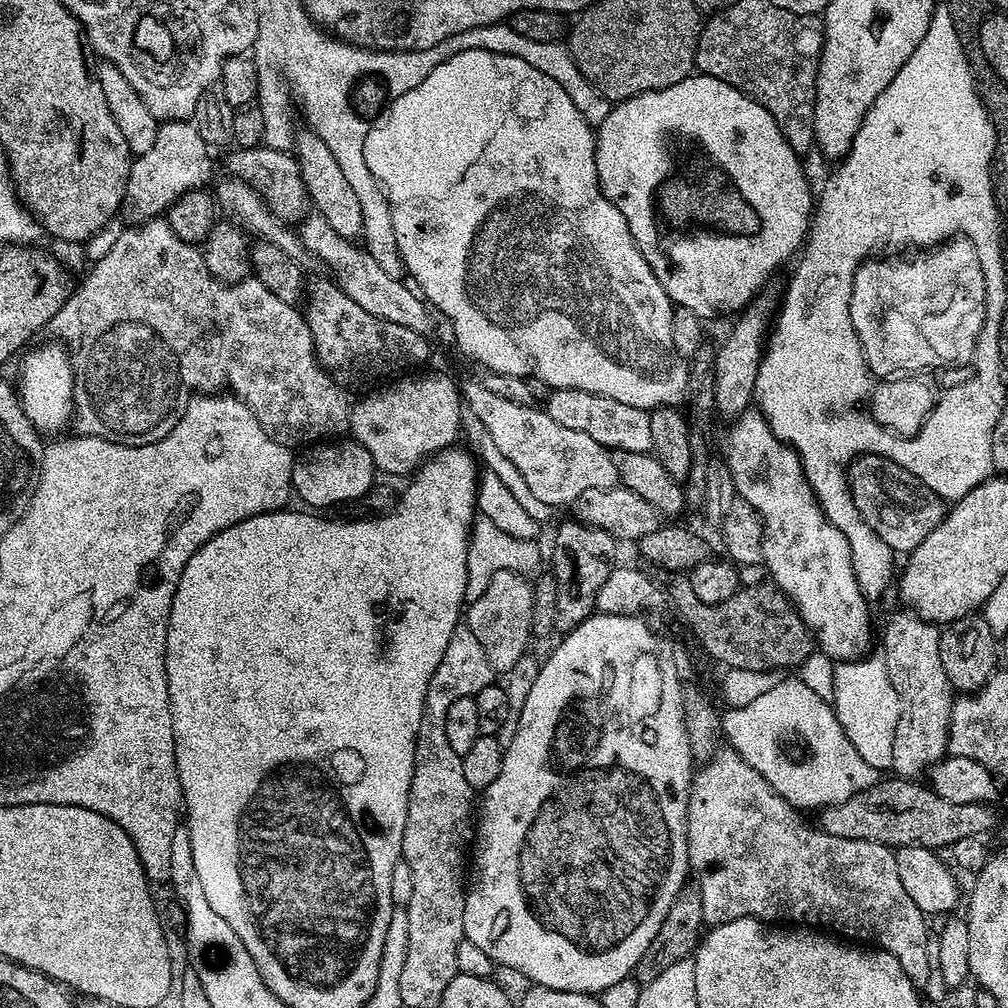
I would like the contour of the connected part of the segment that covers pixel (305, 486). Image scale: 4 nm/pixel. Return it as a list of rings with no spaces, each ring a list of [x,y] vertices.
[[[355,439],[328,440],[307,447],[293,459],[291,480],[293,493],[307,507],[324,510],[326,506],[363,499],[375,483],[376,467],[370,452]]]

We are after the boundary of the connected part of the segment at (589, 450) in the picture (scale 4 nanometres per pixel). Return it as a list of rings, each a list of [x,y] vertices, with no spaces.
[[[479,379],[462,384],[462,400],[467,411],[469,408],[473,418],[484,427],[501,458],[512,463],[513,470],[538,503],[572,506],[586,490],[617,487],[620,475],[612,461],[612,452],[594,442],[590,434],[558,426],[558,422],[539,407],[517,406],[506,398],[498,398],[490,394]]]

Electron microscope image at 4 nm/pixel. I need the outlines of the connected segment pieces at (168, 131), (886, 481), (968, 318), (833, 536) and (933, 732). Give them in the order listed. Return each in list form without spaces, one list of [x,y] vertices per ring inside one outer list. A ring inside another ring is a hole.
[[[169,120],[156,129],[154,146],[133,159],[128,171],[123,207],[129,208],[143,222],[167,213],[169,206],[182,194],[205,187],[212,174],[212,160],[208,157],[210,146],[198,134],[195,123],[187,120]]]
[[[871,454],[857,456],[852,461],[847,474],[852,485],[852,497],[864,513],[865,522],[872,527],[874,534],[878,534],[878,538],[882,538],[882,542],[886,542],[886,546],[892,548],[893,553],[913,552],[922,542],[922,538],[926,538],[930,530],[934,530],[944,521],[945,501],[941,500],[938,494],[934,494],[934,490],[925,486],[917,476],[910,474],[906,468],[898,466],[895,462],[887,460],[885,456]]]
[[[949,238],[933,247],[931,250],[916,250],[911,254],[892,254],[887,258],[869,258],[856,270],[852,283],[852,297],[848,303],[852,325],[860,338],[860,345],[868,363],[868,371],[873,377],[879,378],[883,372],[896,372],[896,368],[924,368],[924,364],[939,366],[948,364],[948,360],[965,360],[971,365],[976,358],[976,347],[984,329],[984,319],[988,309],[986,298],[986,282],[984,281],[984,262],[982,252],[971,239]]]
[[[745,410],[739,413],[733,420],[736,421],[733,422],[732,429],[729,430],[728,437],[724,440],[724,460],[722,459],[722,464],[728,476],[733,480],[735,495],[741,500],[750,502],[750,506],[754,506],[754,510],[758,513],[760,519],[764,521],[762,564],[763,567],[768,567],[768,572],[772,575],[769,576],[771,583],[775,584],[776,587],[788,597],[792,607],[795,608],[797,614],[802,618],[804,625],[808,628],[809,632],[812,633],[815,647],[819,649],[824,656],[825,654],[828,655],[829,658],[832,659],[832,662],[860,659],[861,656],[869,651],[868,643],[872,640],[872,620],[868,617],[869,601],[866,599],[864,591],[858,586],[856,575],[854,574],[854,562],[850,554],[850,542],[846,542],[846,538],[842,534],[842,530],[838,530],[838,526],[834,526],[824,517],[824,511],[821,510],[820,504],[816,501],[816,496],[812,493],[812,486],[809,484],[806,474],[804,473],[804,464],[800,460],[800,453],[772,433],[772,427],[768,425],[768,421],[764,419],[764,413],[759,410]]]
[[[897,610],[887,617],[888,625],[884,628],[884,649],[882,655],[886,670],[894,690],[898,694],[900,713],[898,730],[894,730],[894,758],[891,771],[900,778],[920,778],[941,760],[948,752],[948,727],[954,699],[954,685],[942,670],[942,650],[940,649],[941,629],[931,620],[923,620],[911,610]]]

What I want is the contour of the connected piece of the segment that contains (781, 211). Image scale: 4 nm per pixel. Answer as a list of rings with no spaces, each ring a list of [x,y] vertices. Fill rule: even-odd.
[[[693,74],[674,86],[662,90],[650,90],[628,100],[619,101],[610,114],[598,126],[596,132],[596,169],[600,179],[600,189],[605,198],[626,218],[630,234],[646,262],[654,270],[658,282],[666,290],[673,305],[694,310],[701,321],[708,322],[711,316],[739,314],[761,295],[764,283],[776,272],[779,264],[784,264],[792,255],[805,247],[810,235],[810,225],[814,220],[814,192],[808,185],[808,176],[800,165],[801,157],[790,146],[782,134],[778,122],[758,103],[754,97],[747,96],[733,84],[713,76]]]

